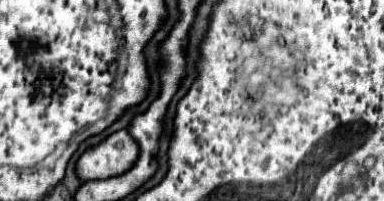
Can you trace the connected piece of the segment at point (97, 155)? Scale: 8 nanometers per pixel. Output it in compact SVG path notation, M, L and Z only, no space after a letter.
M121 129L111 133L101 143L89 147L77 161L75 171L81 181L107 179L125 173L137 159L139 147L131 135Z

